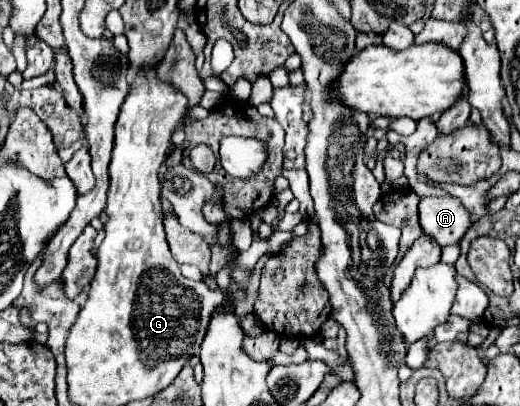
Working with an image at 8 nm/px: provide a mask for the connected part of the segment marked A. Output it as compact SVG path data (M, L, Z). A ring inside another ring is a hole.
M452 195L424 197L418 209L422 231L440 245L458 243L472 227L472 213Z

